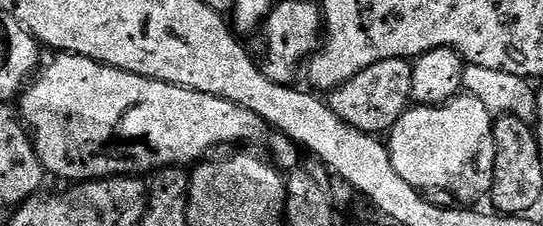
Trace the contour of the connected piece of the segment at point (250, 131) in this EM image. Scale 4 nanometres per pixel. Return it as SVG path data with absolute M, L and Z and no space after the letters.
M59 52L54 57L48 66L46 63L34 75L33 81L24 89L17 102L18 113L35 143L37 156L48 175L75 178L71 180L76 183L112 176L143 176L146 175L146 170L154 172L165 166L198 163L218 146L235 148L238 147L235 146L238 142L263 142L267 134L266 153L273 159L274 165L287 172L296 169L298 162L295 161L301 157L299 147L284 134L269 133L267 123L261 120L261 116L257 116L257 112L249 112L249 108L241 108L241 104L233 104L233 100L221 100L221 96L209 96L205 92L177 84L130 74L105 66L102 62L94 62L80 54Z

